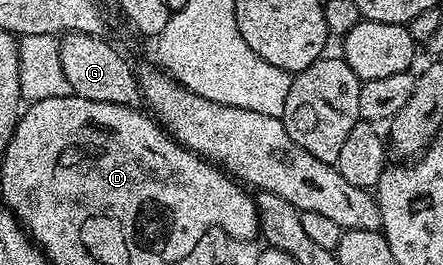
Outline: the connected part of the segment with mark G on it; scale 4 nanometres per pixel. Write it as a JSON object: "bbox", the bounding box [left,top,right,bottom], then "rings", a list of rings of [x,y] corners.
{"bbox":[59,32,141,105],"rings":[[[67,32],[59,41],[62,70],[75,95],[88,101],[110,102],[111,104],[135,105],[141,99],[137,73],[125,58],[102,36],[83,32]]]}

